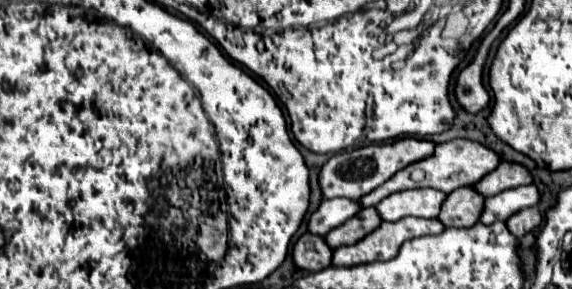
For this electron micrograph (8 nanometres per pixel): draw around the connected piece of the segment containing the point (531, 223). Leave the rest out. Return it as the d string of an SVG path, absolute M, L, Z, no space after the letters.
M528 207L528 209L518 211L516 215L512 215L510 221L506 221L506 225L510 227L510 231L516 237L524 237L526 233L534 231L542 221L544 221L544 217L542 217L540 209L538 207Z

